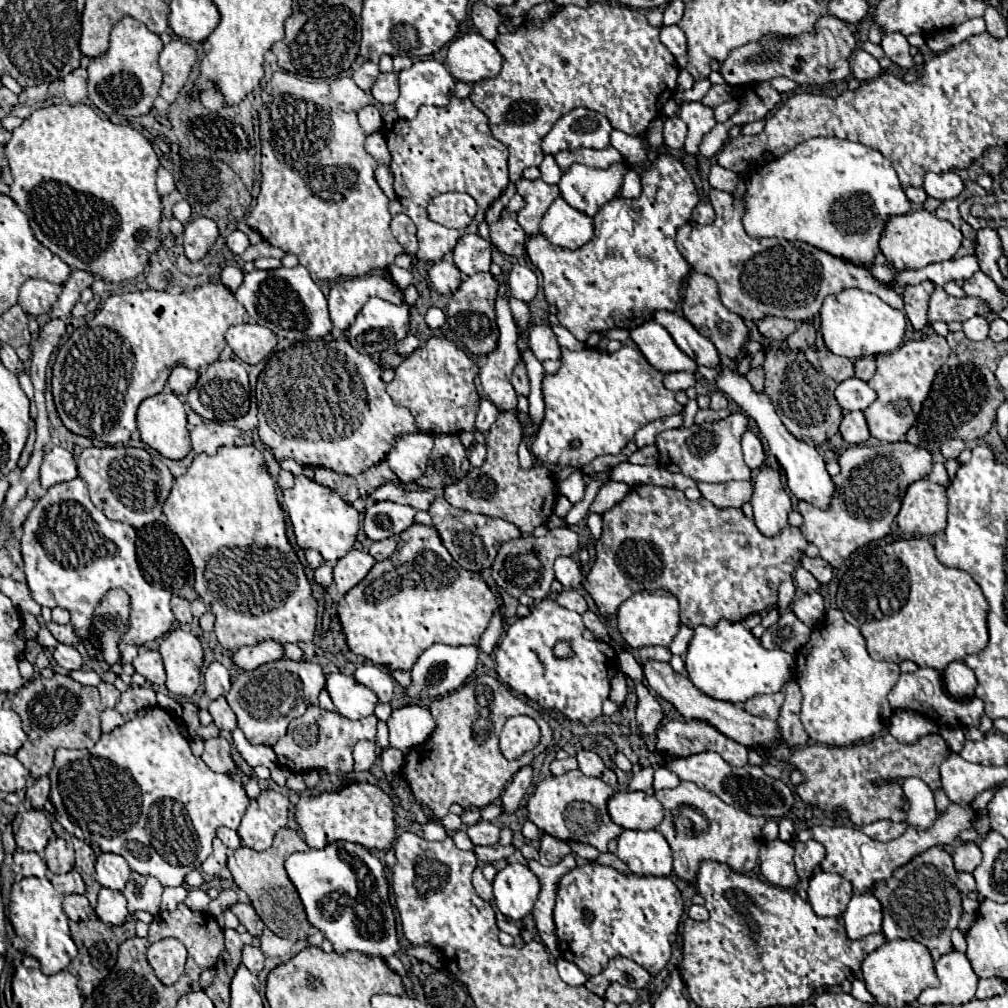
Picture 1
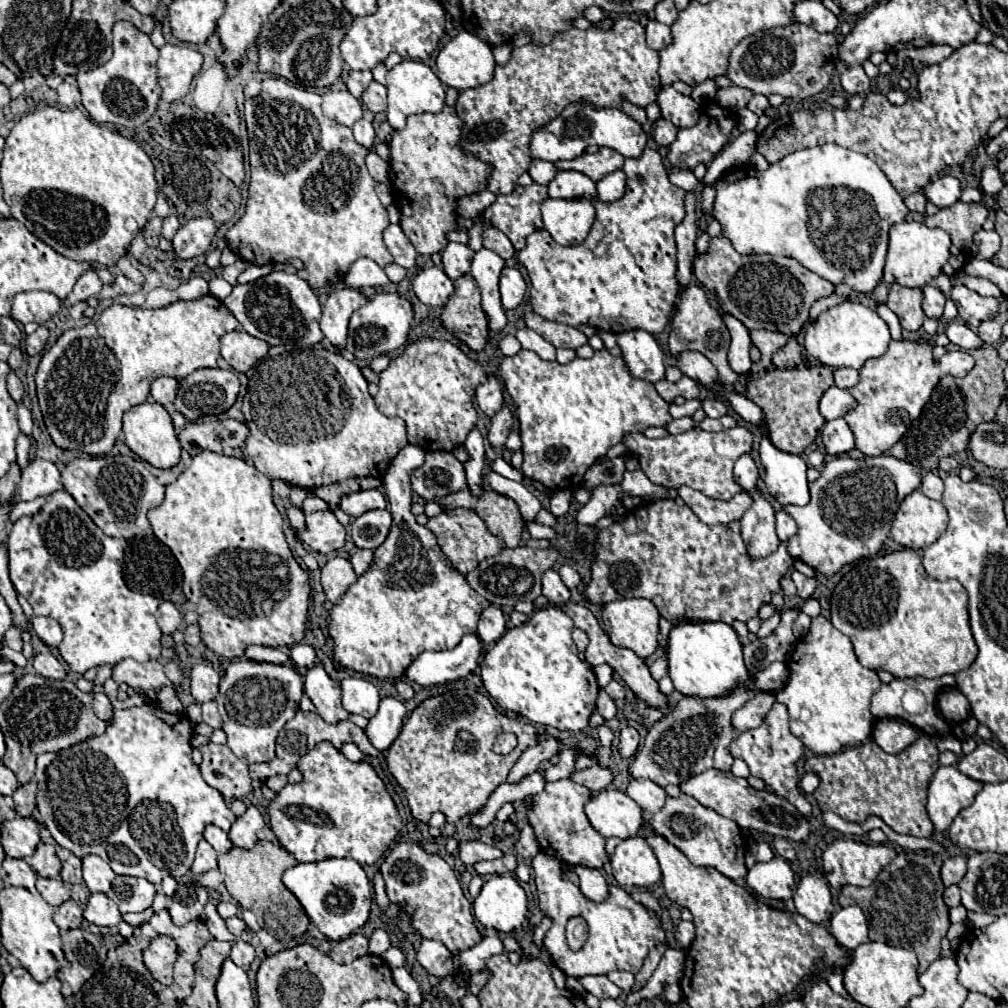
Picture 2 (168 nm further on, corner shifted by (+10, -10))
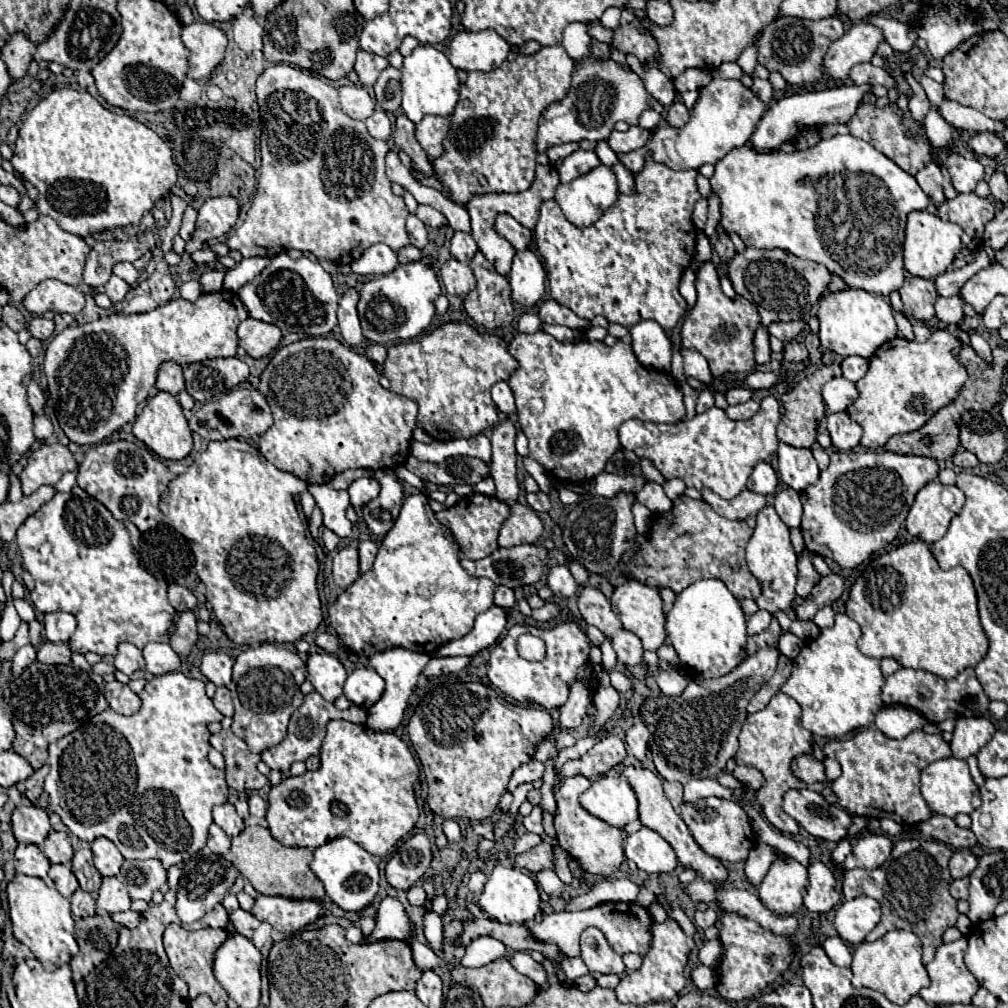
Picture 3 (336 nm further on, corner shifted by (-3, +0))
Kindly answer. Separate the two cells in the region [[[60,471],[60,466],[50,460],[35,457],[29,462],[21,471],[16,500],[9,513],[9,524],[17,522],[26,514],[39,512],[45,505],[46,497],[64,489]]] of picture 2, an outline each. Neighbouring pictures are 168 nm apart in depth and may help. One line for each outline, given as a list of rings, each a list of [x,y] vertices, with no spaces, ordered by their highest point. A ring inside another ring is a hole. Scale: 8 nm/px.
[[[35,457],[21,471],[16,500],[35,500],[35,498],[48,497],[53,492],[64,489],[60,471],[60,466],[55,465],[54,462]]]
[[[46,497],[35,498],[35,500],[21,501],[15,500],[14,505],[11,506],[9,513],[9,524],[17,522],[19,518],[26,514],[39,512],[41,507],[45,505]]]

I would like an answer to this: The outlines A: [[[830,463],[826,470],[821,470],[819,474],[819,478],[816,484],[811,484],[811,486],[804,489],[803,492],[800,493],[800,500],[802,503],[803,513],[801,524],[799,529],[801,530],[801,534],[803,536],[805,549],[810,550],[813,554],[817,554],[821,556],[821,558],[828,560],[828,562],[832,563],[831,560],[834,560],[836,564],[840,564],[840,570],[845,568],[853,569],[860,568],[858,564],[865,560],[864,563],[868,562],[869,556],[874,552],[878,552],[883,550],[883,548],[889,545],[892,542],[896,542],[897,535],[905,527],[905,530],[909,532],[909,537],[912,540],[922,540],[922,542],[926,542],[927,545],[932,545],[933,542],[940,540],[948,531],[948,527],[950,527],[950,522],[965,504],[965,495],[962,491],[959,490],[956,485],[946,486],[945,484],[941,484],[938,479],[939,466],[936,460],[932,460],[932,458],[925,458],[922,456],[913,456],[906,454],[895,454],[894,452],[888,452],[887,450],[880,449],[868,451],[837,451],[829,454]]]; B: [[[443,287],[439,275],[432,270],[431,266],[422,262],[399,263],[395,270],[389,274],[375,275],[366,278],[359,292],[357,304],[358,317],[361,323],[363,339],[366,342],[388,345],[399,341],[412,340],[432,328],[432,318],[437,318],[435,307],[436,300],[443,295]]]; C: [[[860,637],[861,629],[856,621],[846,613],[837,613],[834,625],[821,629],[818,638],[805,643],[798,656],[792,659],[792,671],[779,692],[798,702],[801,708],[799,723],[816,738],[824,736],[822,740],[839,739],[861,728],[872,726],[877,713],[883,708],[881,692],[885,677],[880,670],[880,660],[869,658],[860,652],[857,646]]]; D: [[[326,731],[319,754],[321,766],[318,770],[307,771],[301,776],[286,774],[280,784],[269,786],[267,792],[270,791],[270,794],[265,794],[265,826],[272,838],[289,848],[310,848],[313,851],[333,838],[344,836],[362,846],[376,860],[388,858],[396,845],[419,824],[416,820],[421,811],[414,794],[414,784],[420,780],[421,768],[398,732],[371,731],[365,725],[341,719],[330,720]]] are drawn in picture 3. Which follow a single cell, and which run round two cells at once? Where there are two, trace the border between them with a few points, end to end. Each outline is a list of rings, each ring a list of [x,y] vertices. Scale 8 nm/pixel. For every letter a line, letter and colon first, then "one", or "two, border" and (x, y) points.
A: two, border (936, 480), (928, 481), (915, 494), (904, 520), (904, 526)
B: one
C: one
D: one

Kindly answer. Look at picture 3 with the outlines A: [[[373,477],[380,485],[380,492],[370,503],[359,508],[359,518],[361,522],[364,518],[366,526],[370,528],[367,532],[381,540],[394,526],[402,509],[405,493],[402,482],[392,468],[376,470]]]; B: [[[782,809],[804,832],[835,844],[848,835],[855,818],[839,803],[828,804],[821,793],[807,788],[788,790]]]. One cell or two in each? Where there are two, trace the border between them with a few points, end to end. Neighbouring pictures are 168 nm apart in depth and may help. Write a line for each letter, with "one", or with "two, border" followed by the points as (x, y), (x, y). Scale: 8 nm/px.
A: one
B: one

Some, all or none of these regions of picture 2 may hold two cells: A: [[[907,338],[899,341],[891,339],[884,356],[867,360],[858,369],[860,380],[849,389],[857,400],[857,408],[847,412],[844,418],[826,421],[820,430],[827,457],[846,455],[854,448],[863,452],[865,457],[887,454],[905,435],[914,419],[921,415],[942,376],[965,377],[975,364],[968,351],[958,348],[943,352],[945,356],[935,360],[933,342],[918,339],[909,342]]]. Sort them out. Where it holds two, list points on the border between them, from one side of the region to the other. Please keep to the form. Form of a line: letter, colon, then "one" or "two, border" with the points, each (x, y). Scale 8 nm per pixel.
A: two, border (844, 418), (852, 432), (855, 447)

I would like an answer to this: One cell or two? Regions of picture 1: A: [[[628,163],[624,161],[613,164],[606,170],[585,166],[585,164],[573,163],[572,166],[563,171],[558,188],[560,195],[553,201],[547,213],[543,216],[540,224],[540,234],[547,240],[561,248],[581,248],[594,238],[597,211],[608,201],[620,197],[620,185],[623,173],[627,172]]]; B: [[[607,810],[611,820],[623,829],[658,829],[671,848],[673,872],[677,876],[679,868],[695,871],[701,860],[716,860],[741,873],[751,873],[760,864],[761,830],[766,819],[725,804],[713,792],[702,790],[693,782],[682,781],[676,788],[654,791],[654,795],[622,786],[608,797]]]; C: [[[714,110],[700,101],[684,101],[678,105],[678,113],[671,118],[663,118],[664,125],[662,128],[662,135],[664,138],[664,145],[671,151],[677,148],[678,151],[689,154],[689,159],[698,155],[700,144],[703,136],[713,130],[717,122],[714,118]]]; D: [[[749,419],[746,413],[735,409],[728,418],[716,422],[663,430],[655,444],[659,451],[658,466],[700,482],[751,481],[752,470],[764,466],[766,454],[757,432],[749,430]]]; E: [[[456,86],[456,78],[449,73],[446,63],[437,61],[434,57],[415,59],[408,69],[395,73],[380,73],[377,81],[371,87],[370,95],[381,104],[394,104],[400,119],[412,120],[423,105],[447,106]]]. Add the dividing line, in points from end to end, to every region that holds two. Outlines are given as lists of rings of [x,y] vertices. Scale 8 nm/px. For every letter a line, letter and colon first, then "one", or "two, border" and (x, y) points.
A: two, border (559, 195), (572, 207), (576, 207), (595, 218)
B: two, border (654, 794), (654, 797), (664, 810), (662, 819), (657, 826), (658, 828)
C: two, border (678, 114), (678, 117), (687, 127), (686, 138), (681, 150)
D: two, border (748, 431), (741, 436), (741, 453), (744, 463), (751, 470)
E: two, border (398, 73), (398, 96), (394, 103)

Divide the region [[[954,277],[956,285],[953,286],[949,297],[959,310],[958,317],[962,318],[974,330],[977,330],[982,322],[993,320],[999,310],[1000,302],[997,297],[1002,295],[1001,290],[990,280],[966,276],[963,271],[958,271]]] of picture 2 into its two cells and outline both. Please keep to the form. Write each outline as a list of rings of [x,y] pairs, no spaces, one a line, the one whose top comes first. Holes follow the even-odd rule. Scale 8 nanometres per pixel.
[[[958,271],[954,275],[956,285],[964,284],[967,288],[975,290],[975,292],[985,297],[999,297],[1002,295],[1001,290],[985,278],[978,278],[973,276],[966,276],[963,271]]]
[[[964,284],[954,285],[949,297],[959,310],[958,317],[974,330],[977,330],[982,322],[993,320],[999,310],[1000,302],[997,297],[981,296]]]

